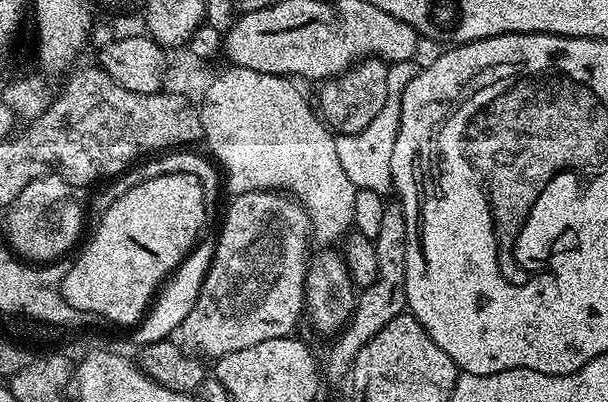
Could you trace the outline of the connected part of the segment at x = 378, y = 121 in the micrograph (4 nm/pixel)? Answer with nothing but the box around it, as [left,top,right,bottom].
[335,60,417,196]

